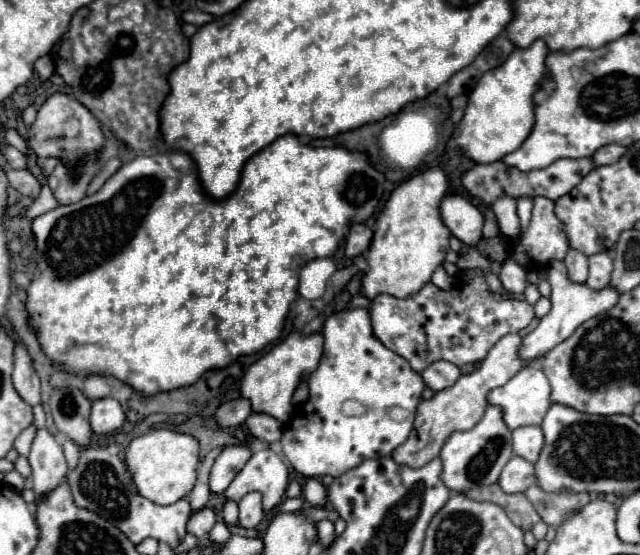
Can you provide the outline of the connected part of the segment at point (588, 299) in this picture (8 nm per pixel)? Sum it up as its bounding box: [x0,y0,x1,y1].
[521,261,619,361]

